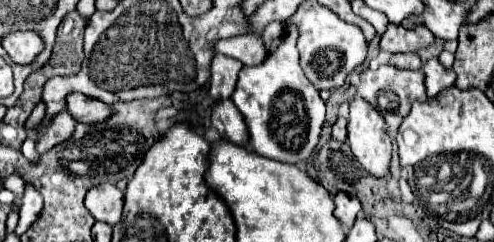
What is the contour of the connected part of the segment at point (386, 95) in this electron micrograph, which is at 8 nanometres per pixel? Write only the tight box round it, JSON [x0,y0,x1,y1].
[358,63,426,133]

